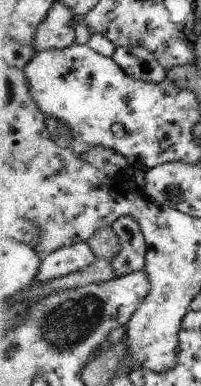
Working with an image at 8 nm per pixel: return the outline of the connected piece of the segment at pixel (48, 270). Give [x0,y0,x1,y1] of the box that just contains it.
[38,242,99,284]

